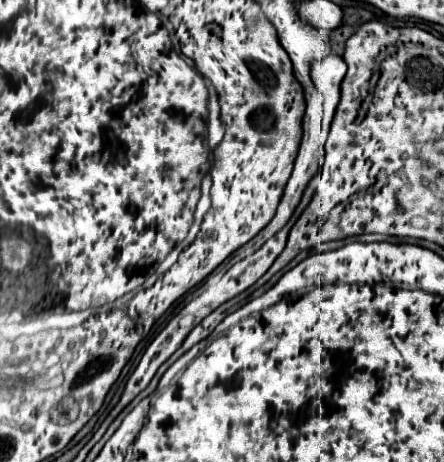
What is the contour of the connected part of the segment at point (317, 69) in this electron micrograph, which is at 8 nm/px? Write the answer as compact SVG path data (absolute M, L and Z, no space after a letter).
M336 54L328 56L322 62L312 64L312 78L316 88L324 94L324 120L322 120L322 144L328 138L328 130L334 118L334 112L340 102L340 84L346 76L346 62Z

